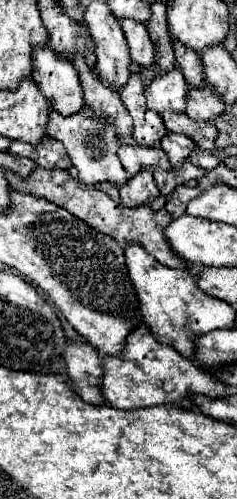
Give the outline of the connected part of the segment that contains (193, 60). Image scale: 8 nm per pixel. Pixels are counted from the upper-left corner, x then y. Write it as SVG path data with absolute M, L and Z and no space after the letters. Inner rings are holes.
M172 36L172 44L174 44L176 62L180 64L180 70L186 78L186 82L192 86L202 86L204 84L204 70L202 70L200 54L192 52L192 48L184 48L184 44L180 44L180 40L176 40L174 36Z

